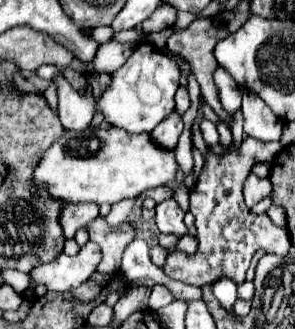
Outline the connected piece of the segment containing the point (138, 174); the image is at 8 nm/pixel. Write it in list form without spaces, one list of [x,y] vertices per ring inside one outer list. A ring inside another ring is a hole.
[[[105,125],[97,129],[85,129],[85,131],[67,131],[63,137],[59,137],[41,157],[37,169],[35,169],[35,183],[45,183],[47,191],[53,199],[63,199],[67,203],[87,203],[93,201],[97,205],[109,203],[115,205],[123,199],[137,199],[143,191],[161,187],[175,179],[177,175],[177,159],[175,149],[161,149],[161,145],[155,145],[149,133],[131,135],[123,129]]]

